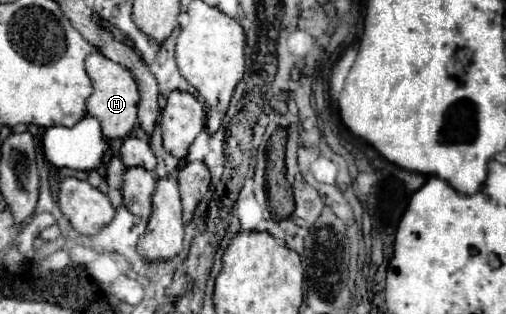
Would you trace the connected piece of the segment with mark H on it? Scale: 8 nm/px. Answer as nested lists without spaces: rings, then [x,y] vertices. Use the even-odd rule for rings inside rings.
[[[91,53],[85,59],[85,67],[87,67],[87,75],[93,83],[93,95],[87,99],[87,113],[101,121],[105,137],[109,137],[109,139],[127,137],[137,121],[137,105],[139,105],[137,81],[133,79],[133,75],[127,67],[121,67],[119,63],[105,59],[105,55],[101,55],[101,53]]]

